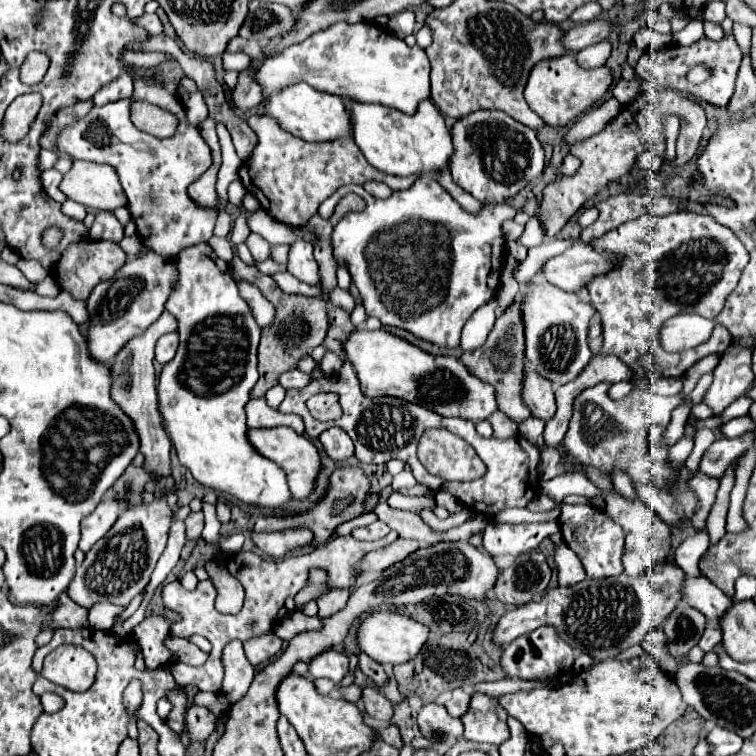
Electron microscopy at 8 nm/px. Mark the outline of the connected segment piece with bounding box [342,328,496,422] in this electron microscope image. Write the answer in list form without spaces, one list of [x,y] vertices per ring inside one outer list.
[[[356,328],[342,340],[342,348],[346,360],[358,372],[364,396],[402,398],[406,402],[434,410],[440,416],[458,416],[472,422],[486,420],[496,410],[494,388],[490,384],[474,380],[458,358],[430,356],[384,330],[370,332]]]

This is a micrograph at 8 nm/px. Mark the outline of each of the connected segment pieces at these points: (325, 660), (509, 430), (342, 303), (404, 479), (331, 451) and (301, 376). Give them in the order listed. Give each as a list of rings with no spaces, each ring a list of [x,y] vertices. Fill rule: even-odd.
[[[324,650],[308,662],[308,674],[314,680],[330,678],[332,682],[340,682],[346,672],[348,672],[348,658],[336,650]]]
[[[496,410],[490,416],[490,420],[492,420],[492,426],[494,426],[494,436],[508,438],[508,436],[516,436],[518,434],[518,426],[510,418],[506,418],[506,414],[502,414],[502,412]]]
[[[339,287],[334,288],[334,290],[330,292],[330,298],[332,298],[334,306],[340,306],[340,308],[344,308],[344,310],[348,310],[348,312],[352,312],[352,308],[356,305],[352,294],[350,294],[348,290],[342,290],[342,288]]]
[[[410,470],[400,472],[400,474],[394,476],[394,480],[392,480],[392,490],[394,490],[394,492],[408,490],[408,488],[412,488],[412,486],[414,486],[414,476],[412,476]]]
[[[328,428],[318,436],[318,440],[324,452],[336,462],[344,462],[354,456],[354,446],[350,442],[350,436],[342,428]]]
[[[288,370],[284,374],[278,376],[278,384],[284,388],[284,390],[290,390],[290,388],[302,388],[310,382],[310,376],[300,372],[300,370]]]

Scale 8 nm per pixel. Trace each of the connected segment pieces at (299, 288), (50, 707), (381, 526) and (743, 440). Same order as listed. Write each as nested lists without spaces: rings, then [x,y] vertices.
[[[282,272],[282,274],[274,274],[276,284],[286,292],[286,294],[302,294],[302,296],[318,296],[320,294],[320,286],[306,286],[304,282],[300,282],[298,278],[294,278],[290,272]]]
[[[52,692],[42,694],[40,696],[40,702],[42,702],[44,712],[48,712],[48,714],[54,714],[54,712],[58,712],[64,706],[64,700],[58,694],[52,694]]]
[[[376,520],[374,524],[368,524],[364,528],[354,528],[352,536],[358,538],[358,540],[380,540],[388,532],[390,532],[390,528],[384,522]]]
[[[748,432],[736,440],[730,440],[730,438],[716,440],[710,446],[710,450],[706,450],[698,470],[710,478],[722,478],[726,468],[730,466],[730,462],[734,458],[738,458],[738,454],[742,454],[748,446],[752,446],[752,440],[754,440],[752,432]]]

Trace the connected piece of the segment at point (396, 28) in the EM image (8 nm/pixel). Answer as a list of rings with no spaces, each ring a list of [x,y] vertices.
[[[404,10],[398,14],[392,14],[388,20],[388,30],[394,32],[396,38],[406,38],[408,34],[414,32],[414,12]]]

